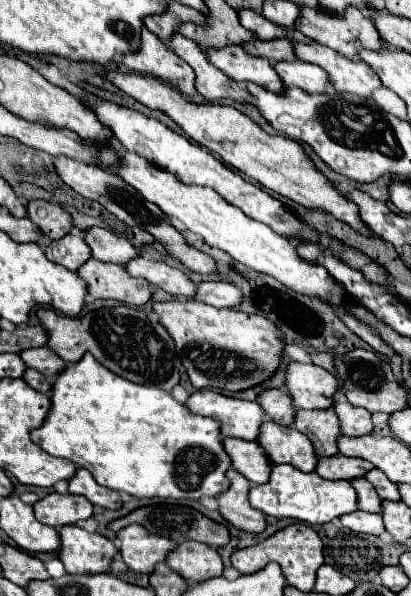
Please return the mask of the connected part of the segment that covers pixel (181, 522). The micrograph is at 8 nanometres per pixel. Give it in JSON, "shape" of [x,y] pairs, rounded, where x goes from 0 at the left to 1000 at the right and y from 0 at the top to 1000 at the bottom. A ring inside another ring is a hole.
{"shape":[[[380,844],[380,847],[355,847],[355,851],[336,851],[326,857],[316,857],[307,867],[292,867],[292,871],[277,871],[268,874],[263,888],[273,888],[277,894],[292,891],[297,884],[311,884],[321,878],[336,878],[345,884],[355,884],[365,894],[380,894],[380,898],[394,898],[423,911],[448,911],[457,904],[467,908],[487,908],[487,911],[501,911],[511,918],[540,918],[560,908],[560,898],[555,898],[555,888],[550,881],[540,878],[526,878],[516,871],[506,871],[501,864],[491,864],[487,857],[457,851],[457,847],[414,847],[414,844]]]}

